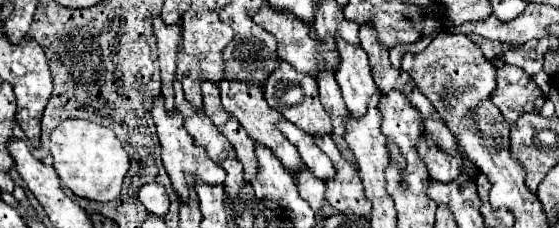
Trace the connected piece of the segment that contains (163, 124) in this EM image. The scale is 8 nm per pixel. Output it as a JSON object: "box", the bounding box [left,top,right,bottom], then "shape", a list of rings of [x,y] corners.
{"box":[151,98,217,202],"shape":[[[157,98],[155,104],[153,104],[153,110],[151,110],[151,118],[157,126],[157,134],[159,134],[159,142],[161,142],[161,158],[163,158],[163,166],[171,178],[171,186],[173,190],[177,192],[179,200],[181,202],[187,202],[189,200],[189,192],[193,186],[189,186],[187,178],[193,178],[193,182],[197,180],[209,180],[209,182],[217,182],[217,178],[211,178],[213,176],[213,160],[205,154],[205,150],[197,148],[193,138],[189,136],[189,132],[185,130],[183,126],[183,118],[181,114],[177,112],[167,112],[163,108],[163,98]]]}

